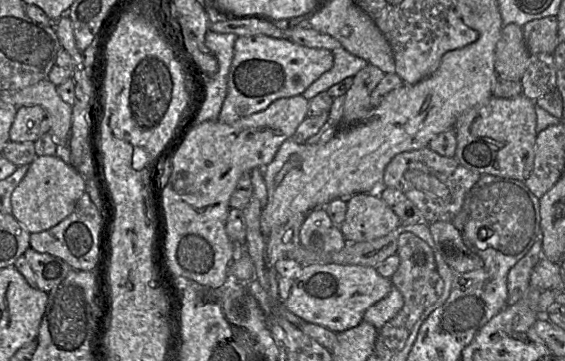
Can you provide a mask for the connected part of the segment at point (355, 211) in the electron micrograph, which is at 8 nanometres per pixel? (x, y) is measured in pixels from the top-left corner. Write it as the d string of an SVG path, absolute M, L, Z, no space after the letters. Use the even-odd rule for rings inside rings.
M363 193L347 199L346 216L340 230L347 245L382 238L399 225L399 217L377 193Z

